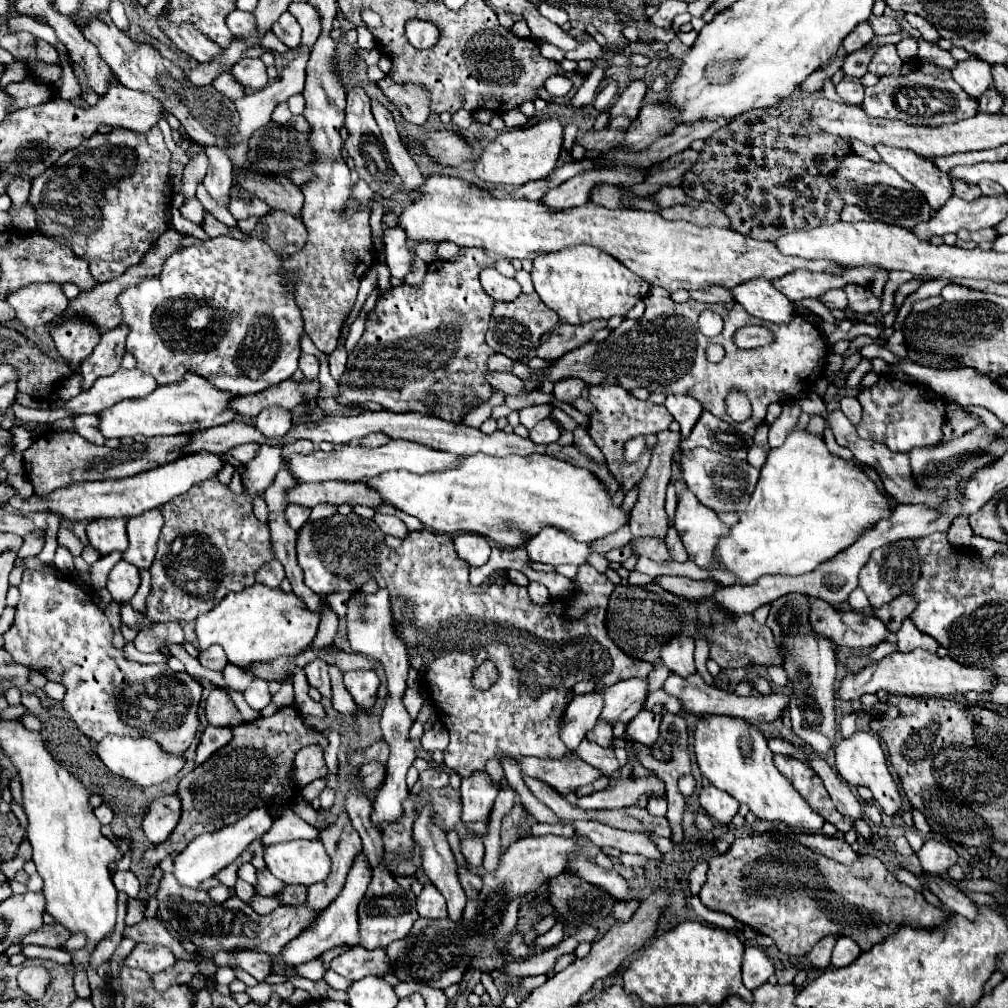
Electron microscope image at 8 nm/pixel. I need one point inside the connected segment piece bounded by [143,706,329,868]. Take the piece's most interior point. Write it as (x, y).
(257, 766)

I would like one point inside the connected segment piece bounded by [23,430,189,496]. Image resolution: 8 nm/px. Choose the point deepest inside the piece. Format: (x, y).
(57, 459)

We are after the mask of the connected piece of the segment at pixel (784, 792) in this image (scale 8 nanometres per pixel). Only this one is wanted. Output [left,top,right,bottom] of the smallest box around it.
[695,716,825,832]

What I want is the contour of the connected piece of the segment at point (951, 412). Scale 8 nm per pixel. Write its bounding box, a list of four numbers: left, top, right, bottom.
[943,408,983,440]

